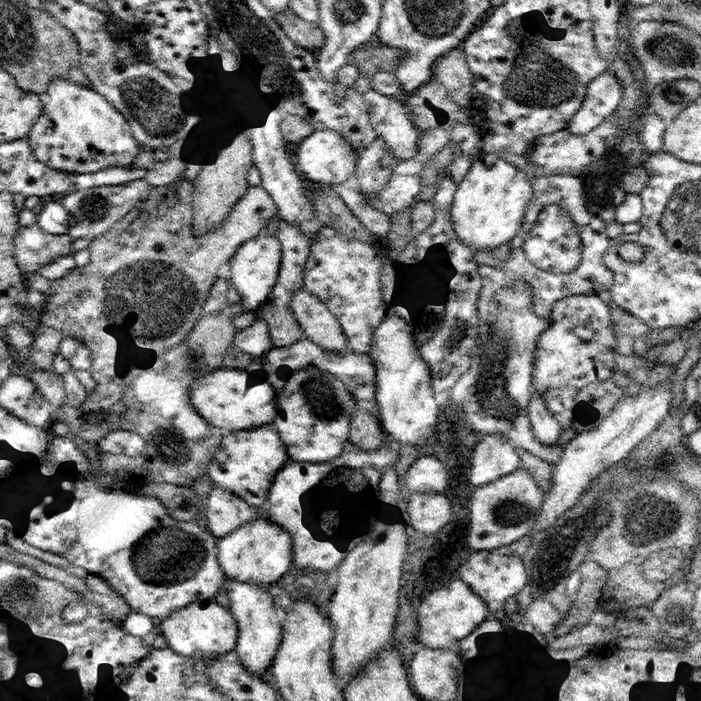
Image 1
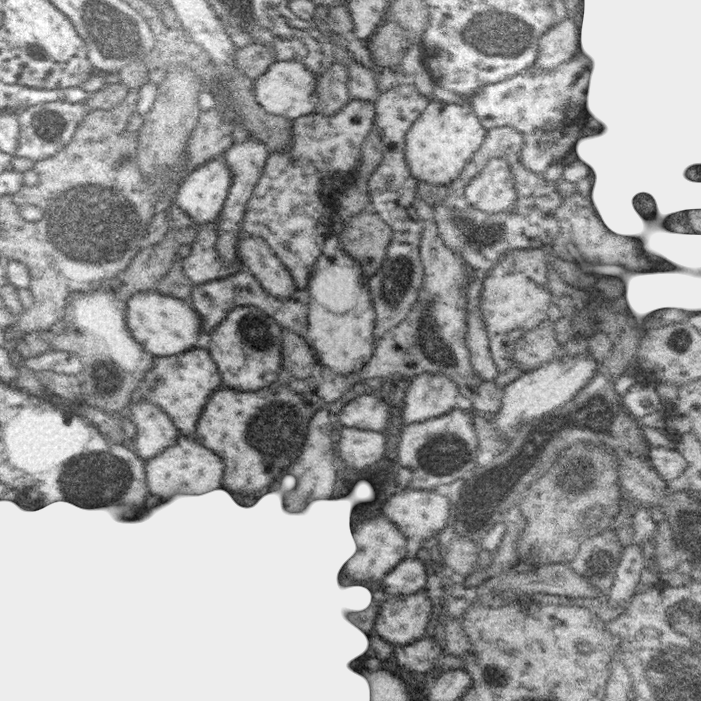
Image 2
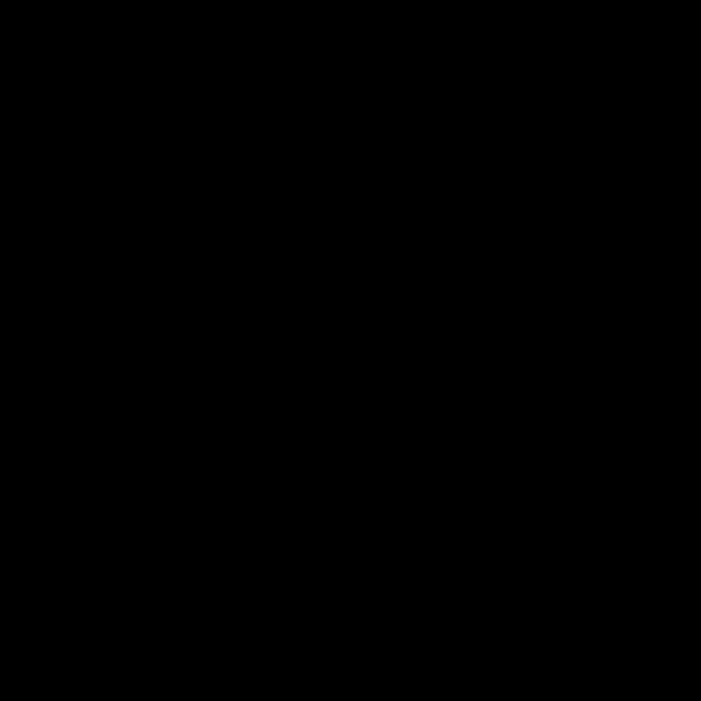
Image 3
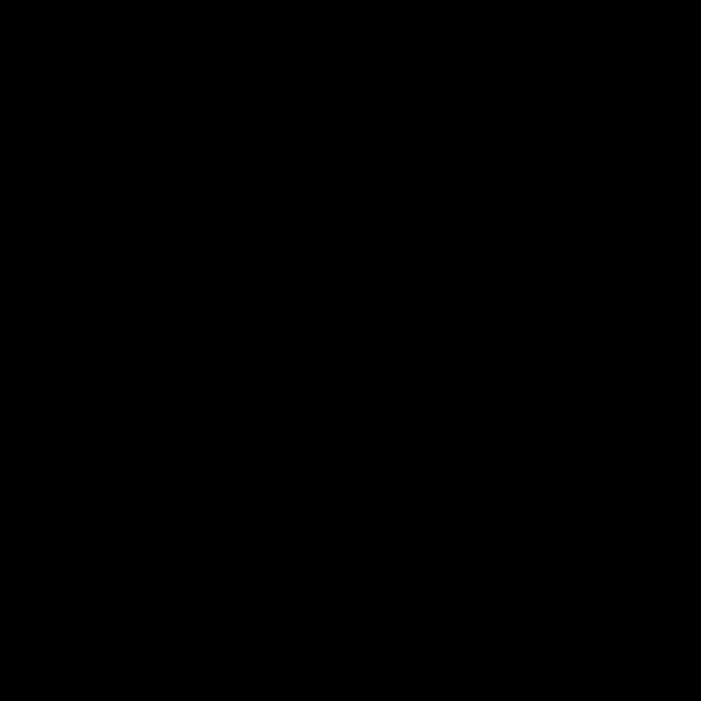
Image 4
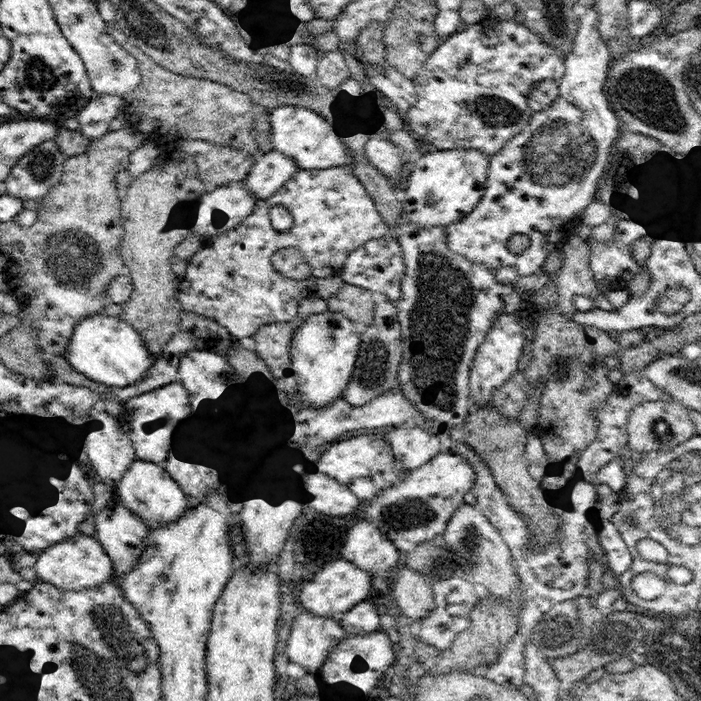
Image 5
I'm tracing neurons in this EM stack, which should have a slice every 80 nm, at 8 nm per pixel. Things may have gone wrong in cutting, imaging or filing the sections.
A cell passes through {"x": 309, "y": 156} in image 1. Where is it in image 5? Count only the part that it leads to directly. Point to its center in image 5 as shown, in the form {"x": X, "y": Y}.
{"x": 300, "y": 134}

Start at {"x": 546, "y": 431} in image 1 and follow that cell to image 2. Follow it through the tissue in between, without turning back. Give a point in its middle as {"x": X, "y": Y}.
{"x": 482, "y": 239}

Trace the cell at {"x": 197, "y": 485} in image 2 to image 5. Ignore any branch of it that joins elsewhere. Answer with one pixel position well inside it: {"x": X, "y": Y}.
{"x": 147, "y": 490}

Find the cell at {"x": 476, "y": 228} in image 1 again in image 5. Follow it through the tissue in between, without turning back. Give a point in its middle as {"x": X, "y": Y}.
{"x": 446, "y": 186}

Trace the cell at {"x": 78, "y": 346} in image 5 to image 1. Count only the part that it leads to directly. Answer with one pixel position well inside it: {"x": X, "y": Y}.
{"x": 239, "y": 400}

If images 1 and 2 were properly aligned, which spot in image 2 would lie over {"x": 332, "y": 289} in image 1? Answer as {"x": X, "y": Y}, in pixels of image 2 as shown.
{"x": 278, "y": 224}

